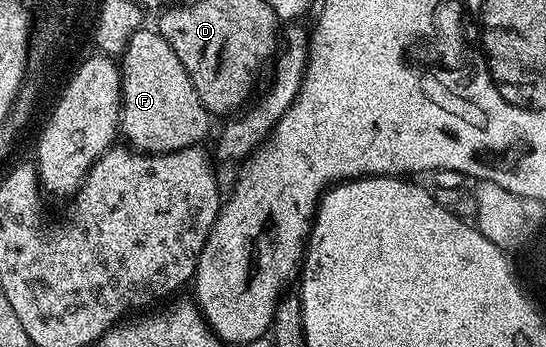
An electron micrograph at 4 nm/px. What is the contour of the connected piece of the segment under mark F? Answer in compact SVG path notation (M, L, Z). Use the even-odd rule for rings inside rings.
M141 27L136 30L122 48L122 56L119 58L118 64L120 67L120 123L118 129L122 137L128 140L125 142L127 142L131 148L142 153L173 153L178 149L190 149L201 144L200 140L208 133L208 120L210 120L209 111L206 106L203 105L202 100L199 99L198 93L194 89L194 83L191 82L186 67L182 65L182 60L178 59L178 55L175 54L174 49L162 34L152 27L150 27L150 29L148 29L148 27Z

